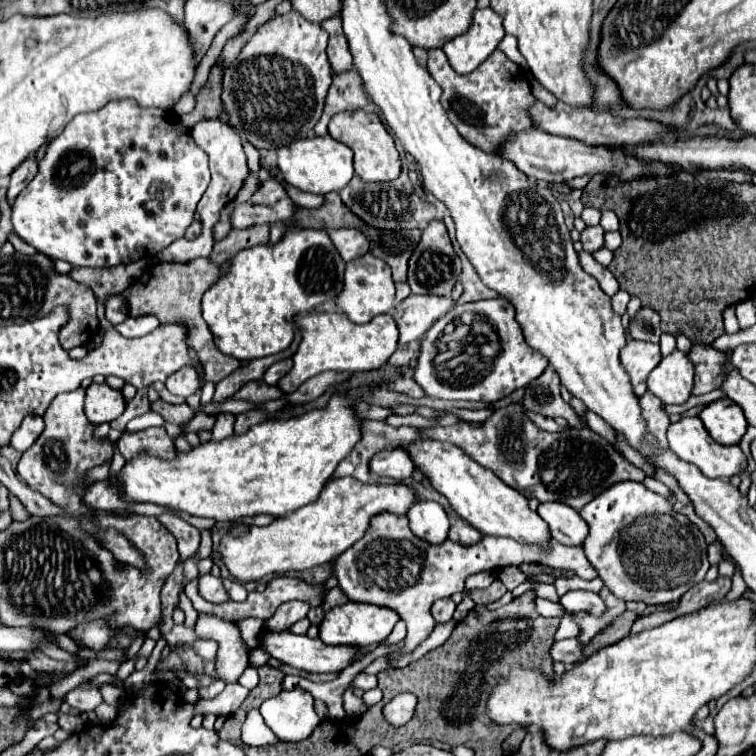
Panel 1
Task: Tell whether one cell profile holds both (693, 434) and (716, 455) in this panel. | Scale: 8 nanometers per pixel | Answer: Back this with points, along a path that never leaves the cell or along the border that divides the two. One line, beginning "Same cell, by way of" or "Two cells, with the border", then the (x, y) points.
Same cell, by way of (714, 458)

